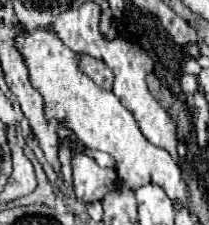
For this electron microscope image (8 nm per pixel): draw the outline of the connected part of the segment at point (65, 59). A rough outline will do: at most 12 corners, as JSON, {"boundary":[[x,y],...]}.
{"boundary":[[45,28],[17,48],[45,116],[117,160],[125,188],[159,184],[189,198],[167,150],[153,146],[111,90]]}

